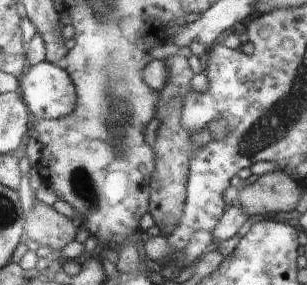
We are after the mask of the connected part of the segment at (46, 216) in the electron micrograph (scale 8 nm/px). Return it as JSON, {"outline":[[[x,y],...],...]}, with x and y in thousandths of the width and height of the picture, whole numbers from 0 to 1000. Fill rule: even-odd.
{"outline":[[[127,705],[127,723],[88,765],[88,821],[127,863],[208,884],[254,835],[254,779],[182,744],[169,719]]]}

